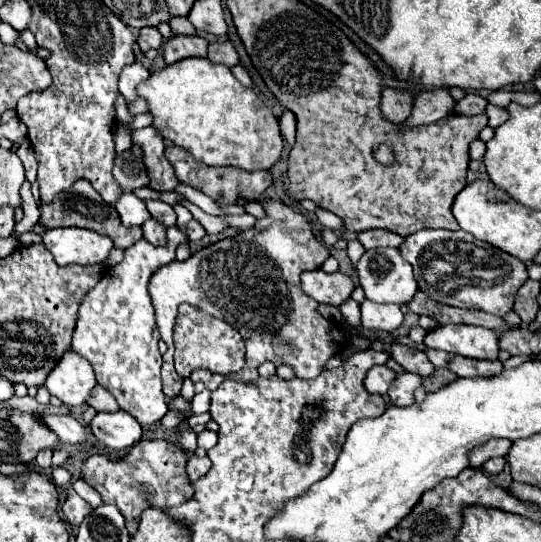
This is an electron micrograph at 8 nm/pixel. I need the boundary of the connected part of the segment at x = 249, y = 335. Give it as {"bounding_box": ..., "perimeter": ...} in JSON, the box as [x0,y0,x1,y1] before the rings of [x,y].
{"bounding_box":[150,201,348,399],"perimeter":[[[278,201],[262,205],[266,209],[266,217],[260,219],[254,229],[218,241],[194,253],[188,261],[170,263],[152,275],[150,295],[156,307],[156,323],[168,345],[162,365],[162,385],[168,399],[174,399],[180,393],[184,381],[176,375],[172,361],[172,331],[182,303],[194,305],[212,317],[226,321],[244,337],[246,365],[242,373],[224,377],[204,369],[192,372],[191,380],[204,383],[208,391],[218,389],[224,379],[254,383],[258,379],[258,367],[264,361],[276,361],[276,365],[288,363],[296,369],[298,377],[314,379],[324,371],[326,361],[338,355],[348,343],[344,331],[330,319],[322,317],[318,313],[318,303],[300,287],[300,275],[308,269],[320,269],[330,257],[328,247],[314,237],[304,215],[294,213]]]}

